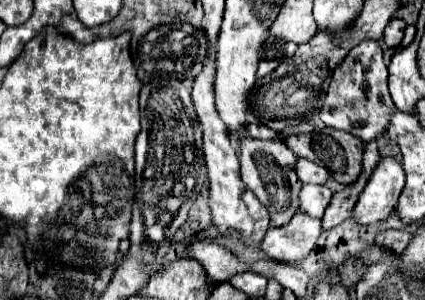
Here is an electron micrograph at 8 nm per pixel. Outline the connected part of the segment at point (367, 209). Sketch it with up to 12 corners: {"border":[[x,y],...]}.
{"border":[[382,158],[354,206],[354,222],[370,226],[394,212],[402,166]]}

